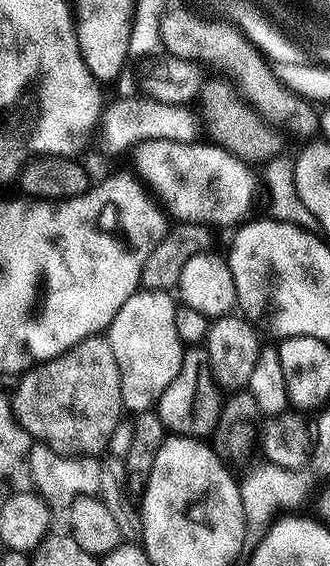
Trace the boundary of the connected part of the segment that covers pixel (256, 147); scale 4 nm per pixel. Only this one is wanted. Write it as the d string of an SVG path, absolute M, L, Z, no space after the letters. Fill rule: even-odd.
M219 76L213 82L207 82L205 81L198 90L198 103L200 102L198 114L203 125L205 122L209 132L215 134L219 145L249 164L257 164L256 162L268 164L279 159L285 135L283 133L280 135L281 131L275 125L269 124L264 115L246 101L244 94L231 81Z

